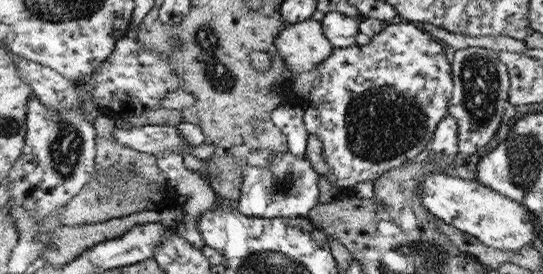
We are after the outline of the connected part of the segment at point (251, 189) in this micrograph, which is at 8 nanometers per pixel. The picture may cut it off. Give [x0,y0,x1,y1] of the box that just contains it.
[237,152,319,218]

